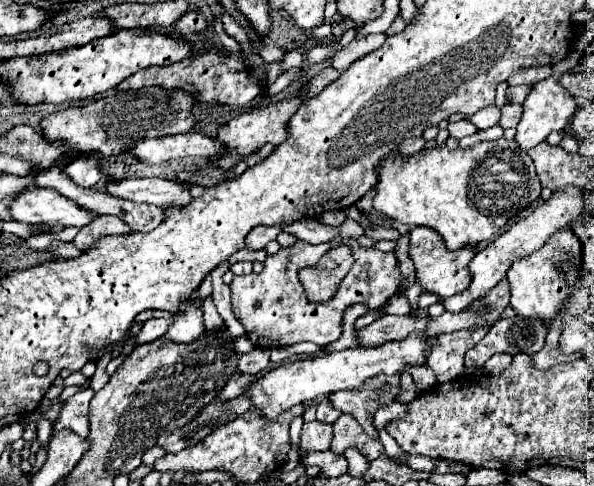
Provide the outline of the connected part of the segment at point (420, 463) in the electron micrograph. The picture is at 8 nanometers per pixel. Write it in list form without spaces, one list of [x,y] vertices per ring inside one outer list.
[[[410,456],[408,466],[414,470],[432,470],[434,468],[434,460],[426,458],[426,456]]]

